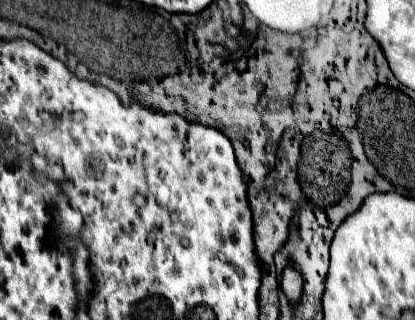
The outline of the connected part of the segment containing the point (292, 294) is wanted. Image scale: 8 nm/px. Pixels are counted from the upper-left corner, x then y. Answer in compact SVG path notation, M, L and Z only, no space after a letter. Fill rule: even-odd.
M287 268L283 272L283 278L281 278L281 288L283 292L287 294L289 298L289 304L297 304L299 302L299 296L301 296L301 286L303 286L303 280L301 280L301 274L293 268Z

